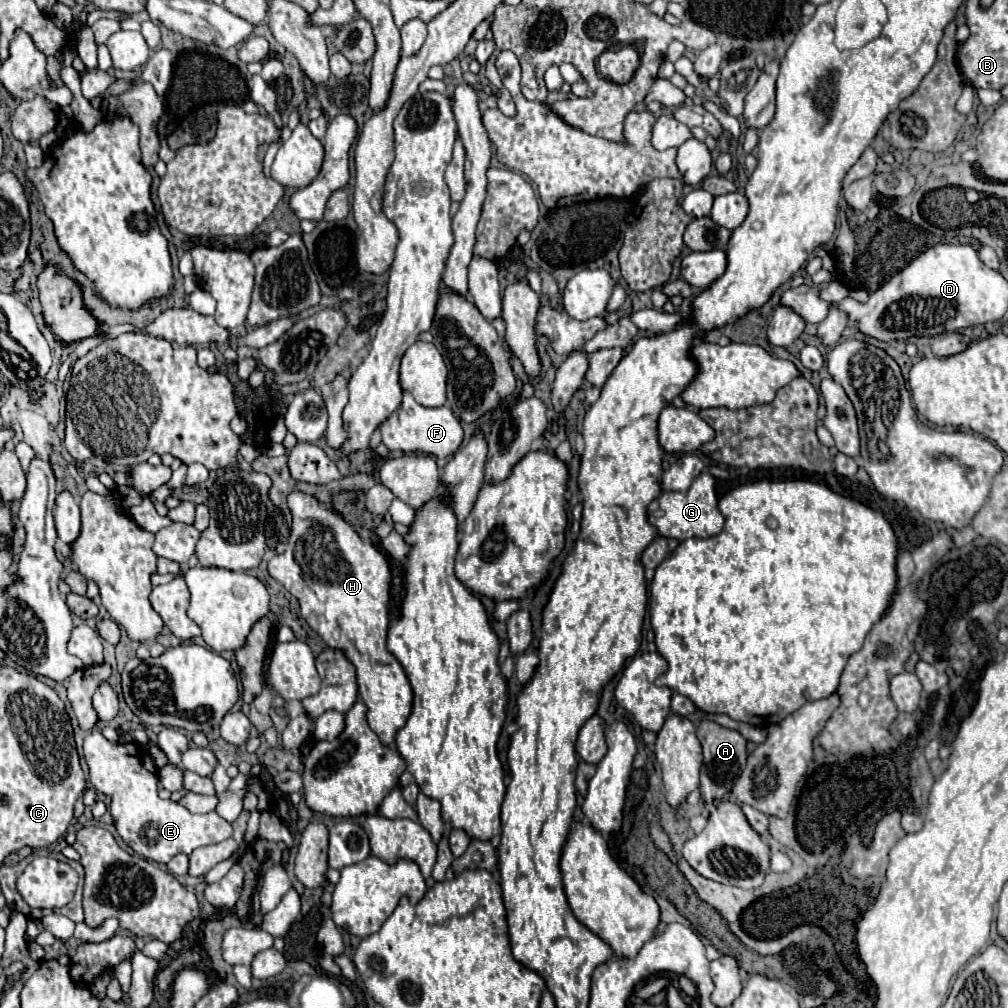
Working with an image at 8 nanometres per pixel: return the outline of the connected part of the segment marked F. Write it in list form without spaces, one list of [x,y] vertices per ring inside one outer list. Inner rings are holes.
[[[410,392],[402,394],[402,404],[396,412],[392,412],[382,424],[382,442],[390,452],[404,452],[404,454],[434,454],[436,458],[452,456],[464,438],[460,420],[452,414],[448,406],[440,408],[426,408],[420,406]]]

